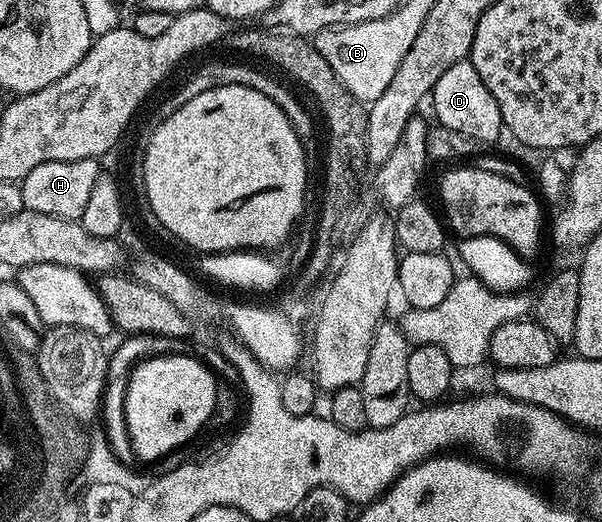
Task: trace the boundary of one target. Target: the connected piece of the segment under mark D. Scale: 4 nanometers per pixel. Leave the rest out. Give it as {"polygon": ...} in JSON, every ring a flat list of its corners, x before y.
{"polygon":[[470,58,457,61,457,65,449,65,437,85,431,91,429,104,435,110,434,122,445,129,454,129,457,133,466,133,468,137,477,137,477,141,494,145,499,139,499,134,504,134,501,109,497,109,497,100,489,89,485,89,485,81,473,69]]}

